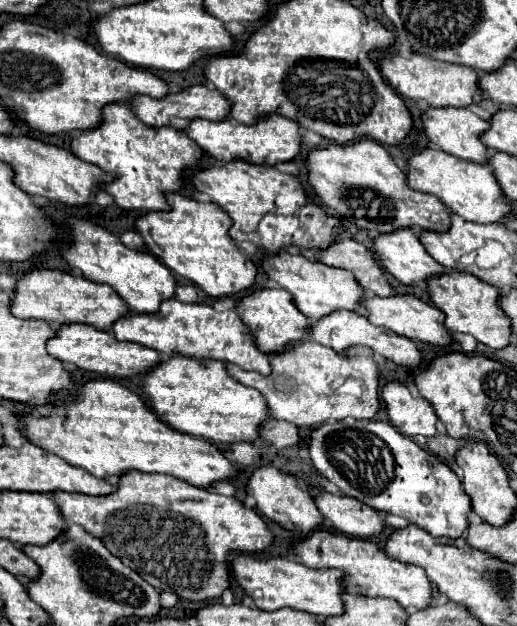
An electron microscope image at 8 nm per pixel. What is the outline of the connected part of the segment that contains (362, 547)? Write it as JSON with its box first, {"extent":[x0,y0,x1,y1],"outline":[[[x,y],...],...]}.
{"extent":[292,530,430,610],"outline":[[[314,530],[306,538],[292,544],[292,552],[308,568],[336,568],[344,572],[342,586],[350,594],[362,596],[382,596],[392,598],[400,606],[416,606],[418,610],[430,606],[430,582],[420,566],[404,564],[396,558],[388,558],[374,542],[362,538],[350,538],[344,534],[334,534],[328,530]]]}

